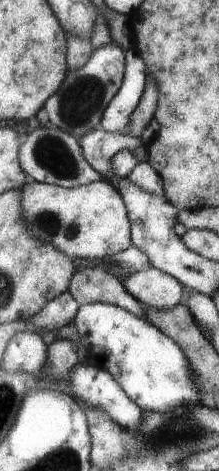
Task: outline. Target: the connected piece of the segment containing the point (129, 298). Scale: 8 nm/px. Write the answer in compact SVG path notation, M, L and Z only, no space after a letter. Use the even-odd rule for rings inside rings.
M77 269L68 291L81 305L96 302L108 303L148 320L143 303L127 291L120 278L103 269Z

